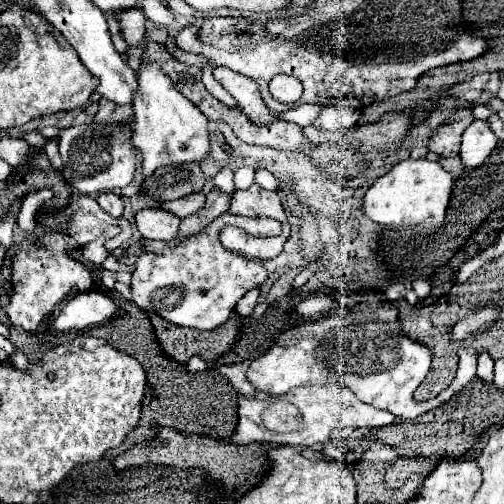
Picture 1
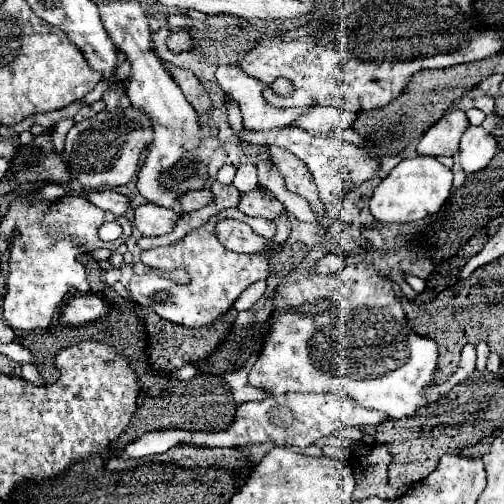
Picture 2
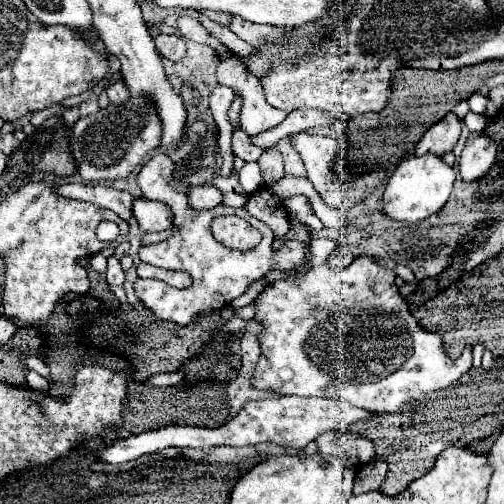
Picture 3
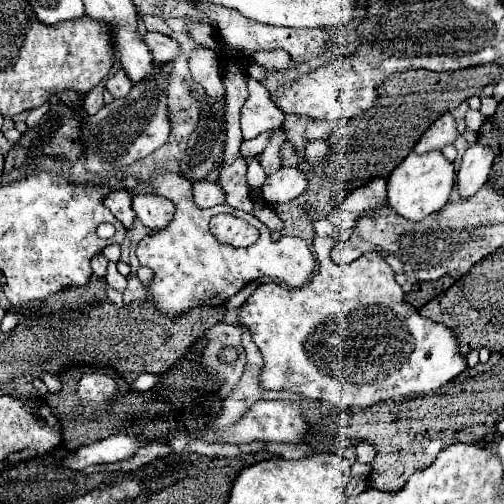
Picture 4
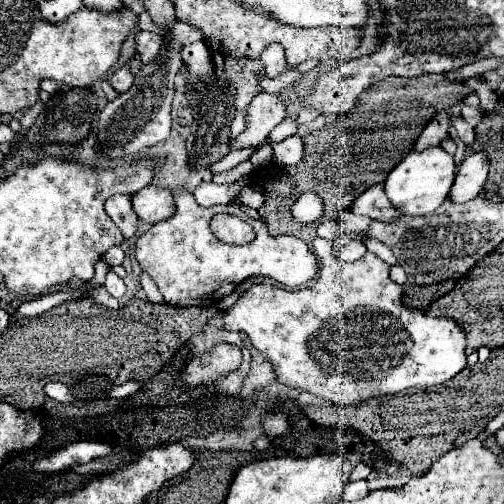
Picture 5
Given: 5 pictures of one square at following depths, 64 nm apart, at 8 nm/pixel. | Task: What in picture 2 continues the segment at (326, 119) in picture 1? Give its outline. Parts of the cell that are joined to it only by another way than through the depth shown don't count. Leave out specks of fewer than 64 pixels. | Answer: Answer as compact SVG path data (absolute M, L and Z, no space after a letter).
M310 108L306 114L302 114L298 120L294 120L290 126L302 128L308 132L332 132L338 128L350 128L356 120L356 114L344 112L338 108Z

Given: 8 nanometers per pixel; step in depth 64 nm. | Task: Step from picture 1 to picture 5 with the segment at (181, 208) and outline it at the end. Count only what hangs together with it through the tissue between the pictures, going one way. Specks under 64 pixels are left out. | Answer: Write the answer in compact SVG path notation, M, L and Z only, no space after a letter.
M206 182L194 190L194 198L200 206L216 206L216 204L230 204L236 196L236 184L214 184Z

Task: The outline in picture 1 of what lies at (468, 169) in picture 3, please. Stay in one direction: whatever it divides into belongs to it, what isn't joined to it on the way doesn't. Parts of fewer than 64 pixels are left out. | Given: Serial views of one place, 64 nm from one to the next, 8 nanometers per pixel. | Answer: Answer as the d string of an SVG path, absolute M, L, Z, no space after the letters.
M474 120L462 134L460 158L466 168L478 168L486 162L492 150L498 146L498 138L488 128L486 120Z

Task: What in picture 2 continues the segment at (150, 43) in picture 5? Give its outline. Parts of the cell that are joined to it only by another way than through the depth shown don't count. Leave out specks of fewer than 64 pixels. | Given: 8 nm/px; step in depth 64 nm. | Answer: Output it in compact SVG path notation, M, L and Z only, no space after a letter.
M180 30L180 32L174 32L166 38L166 46L172 52L186 52L186 50L196 46L196 38L192 38L188 32Z

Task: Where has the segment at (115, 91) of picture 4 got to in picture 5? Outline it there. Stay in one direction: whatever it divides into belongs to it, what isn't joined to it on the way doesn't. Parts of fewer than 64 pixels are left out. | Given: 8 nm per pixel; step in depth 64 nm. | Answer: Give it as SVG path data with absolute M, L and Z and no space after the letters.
M124 64L122 68L118 68L118 70L110 76L110 84L112 84L120 94L126 92L126 90L132 86L132 80L134 80L134 74L132 74L132 70L130 70L128 64Z

